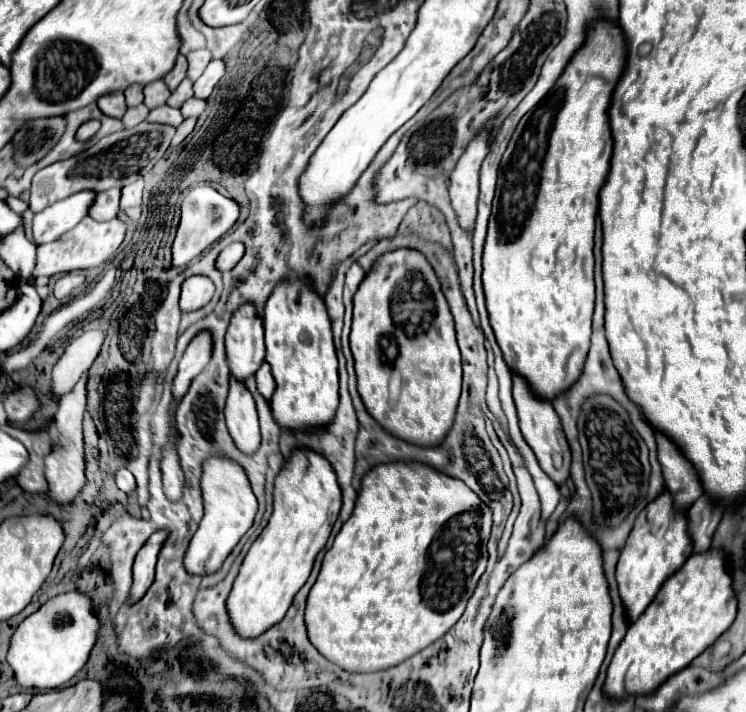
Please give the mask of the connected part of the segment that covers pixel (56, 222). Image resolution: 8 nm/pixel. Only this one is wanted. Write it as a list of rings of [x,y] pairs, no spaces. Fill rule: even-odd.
[[[85,190],[79,192],[79,196],[83,196],[83,202],[77,200],[77,194],[55,202],[53,206],[45,208],[43,212],[39,212],[35,216],[35,226],[33,226],[33,240],[43,240],[41,244],[53,242],[57,238],[61,238],[61,234],[69,232],[71,228],[75,228],[79,224],[79,220],[83,220],[89,212],[89,206],[93,204],[95,192]]]

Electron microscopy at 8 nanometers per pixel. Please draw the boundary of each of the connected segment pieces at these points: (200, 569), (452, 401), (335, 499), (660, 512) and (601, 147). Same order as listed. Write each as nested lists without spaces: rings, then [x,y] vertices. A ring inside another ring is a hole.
[[[209,456],[203,462],[201,490],[203,490],[203,502],[205,502],[205,516],[199,524],[199,530],[191,538],[191,544],[185,556],[185,568],[191,574],[205,576],[221,568],[223,560],[229,556],[233,546],[251,528],[257,512],[257,498],[251,490],[245,470],[227,456]]]
[[[397,248],[381,254],[367,276],[363,278],[359,290],[353,296],[353,328],[351,328],[351,352],[355,356],[357,388],[369,410],[369,414],[391,434],[413,444],[433,446],[445,438],[447,430],[453,426],[453,414],[457,410],[457,398],[461,394],[461,354],[455,340],[453,316],[445,296],[441,294],[441,284],[437,282],[435,270],[429,266],[427,258],[413,248]],[[397,366],[403,376],[401,396],[391,408],[389,402],[389,374]]]
[[[309,448],[293,450],[291,456],[285,460],[281,472],[275,478],[273,514],[269,518],[269,524],[263,528],[259,538],[249,548],[249,552],[241,564],[239,576],[233,584],[233,590],[227,598],[227,604],[229,604],[227,612],[229,612],[229,618],[231,618],[237,634],[241,634],[243,638],[253,638],[283,620],[285,612],[289,610],[289,606],[293,602],[293,596],[307,582],[315,556],[327,544],[327,538],[339,516],[339,510],[341,510],[341,486],[337,486],[337,474],[333,474],[333,466],[329,466],[329,460]]]
[[[663,490],[645,510],[637,516],[635,526],[617,562],[617,584],[629,622],[635,622],[641,612],[651,604],[661,584],[677,572],[693,554],[693,540],[687,532],[687,510],[677,508],[669,490]]]
[[[605,18],[601,22],[593,22],[593,26],[589,26],[589,38],[585,40],[585,46],[581,46],[581,50],[577,50],[577,54],[569,60],[569,66],[565,66],[565,74],[561,74],[553,90],[549,90],[549,94],[537,104],[537,108],[525,114],[525,118],[521,118],[521,122],[517,124],[509,140],[509,146],[503,154],[501,166],[499,166],[499,180],[497,180],[497,190],[495,190],[495,200],[493,200],[493,212],[489,218],[489,232],[487,232],[485,250],[483,250],[483,288],[485,288],[485,298],[487,298],[489,320],[491,320],[491,328],[495,332],[497,344],[509,368],[525,376],[531,388],[541,398],[549,398],[549,400],[553,400],[557,392],[565,390],[569,384],[573,384],[579,378],[583,362],[585,362],[585,354],[589,350],[591,318],[593,318],[593,306],[595,306],[593,232],[595,232],[595,218],[597,218],[597,208],[599,208],[599,190],[607,180],[609,166],[611,166],[611,154],[613,154],[613,138],[611,138],[607,112],[611,106],[613,90],[625,70],[625,62],[627,62],[627,44],[625,44],[625,36],[619,24],[605,22]]]

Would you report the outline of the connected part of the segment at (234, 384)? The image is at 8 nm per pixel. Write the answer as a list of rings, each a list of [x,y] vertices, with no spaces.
[[[229,376],[229,396],[225,406],[227,428],[245,454],[253,454],[259,448],[259,416],[255,408],[253,394],[247,390],[245,382],[237,382],[237,378]]]

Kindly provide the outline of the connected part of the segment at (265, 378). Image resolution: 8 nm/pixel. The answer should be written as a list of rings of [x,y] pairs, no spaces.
[[[263,362],[259,366],[259,370],[255,372],[255,378],[257,378],[257,388],[259,392],[269,400],[275,392],[275,380],[273,380],[273,374],[271,374],[271,368],[267,362]]]

